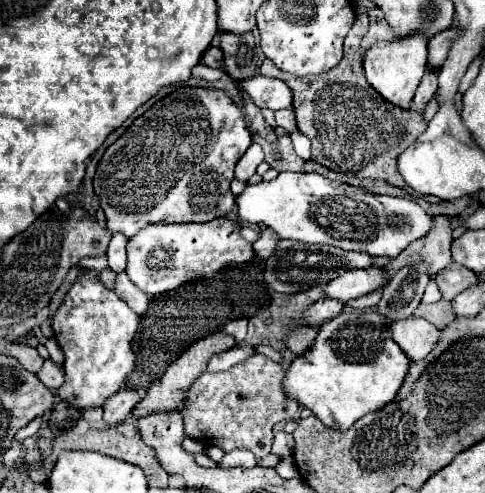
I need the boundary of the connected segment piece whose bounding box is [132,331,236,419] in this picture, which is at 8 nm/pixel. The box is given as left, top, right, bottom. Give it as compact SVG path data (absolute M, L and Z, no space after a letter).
M220 331L220 333L214 333L214 335L206 337L206 339L200 339L200 341L196 341L194 345L190 345L190 347L166 369L166 373L162 375L162 379L156 381L156 383L152 383L152 385L146 389L142 401L140 401L140 403L136 405L136 409L132 411L132 419L140 419L140 417L146 417L146 415L164 413L164 411L180 411L180 409L182 409L182 403L184 403L186 397L188 397L188 389L192 387L192 383L196 381L196 377L200 377L200 373L206 371L206 365L208 365L210 357L212 357L214 353L228 351L228 349L232 349L234 345L236 345L234 339L232 339L230 335L226 335L226 333L222 333L222 331Z

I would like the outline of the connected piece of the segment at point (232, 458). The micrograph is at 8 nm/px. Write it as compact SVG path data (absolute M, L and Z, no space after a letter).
M236 449L236 451L230 451L224 455L224 459L220 461L222 467L254 467L258 463L256 455L254 453L248 453L244 449Z

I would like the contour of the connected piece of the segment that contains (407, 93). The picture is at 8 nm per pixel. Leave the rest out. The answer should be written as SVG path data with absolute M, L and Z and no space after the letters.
M412 35L402 41L392 41L392 43L378 43L374 45L366 57L364 57L364 75L366 81L390 103L410 109L412 97L416 93L416 85L420 83L420 77L424 77L426 69L426 55L428 55L428 39L422 35Z

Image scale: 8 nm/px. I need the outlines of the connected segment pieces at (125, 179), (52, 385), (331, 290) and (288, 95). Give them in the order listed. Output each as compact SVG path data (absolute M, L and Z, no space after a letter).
M200 87L176 89L138 117L126 129L126 133L106 149L98 163L94 193L104 209L108 231L122 233L126 239L130 239L144 225L152 223L206 223L228 215L234 205L234 195L230 193L234 167L250 143L252 137L248 133L244 113L228 99L224 91Z
M48 359L48 361L44 361L42 371L38 373L38 379L40 379L47 388L56 390L64 382L63 367L54 365L54 363Z
M370 265L366 269L352 269L328 283L326 297L336 297L342 303L346 303L348 299L362 297L362 295L368 295L368 293L384 287L386 281L388 281L388 277L384 275L382 267Z
M256 75L252 79L240 81L238 87L260 109L266 109L268 107L272 111L278 111L278 109L290 109L292 107L292 91L288 89L288 85L284 81Z

